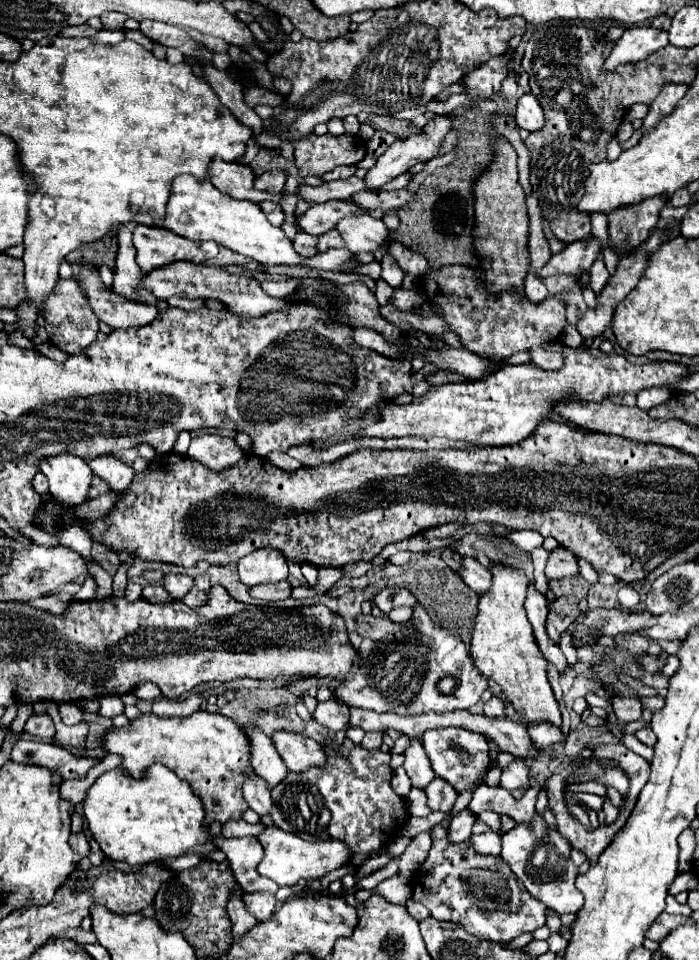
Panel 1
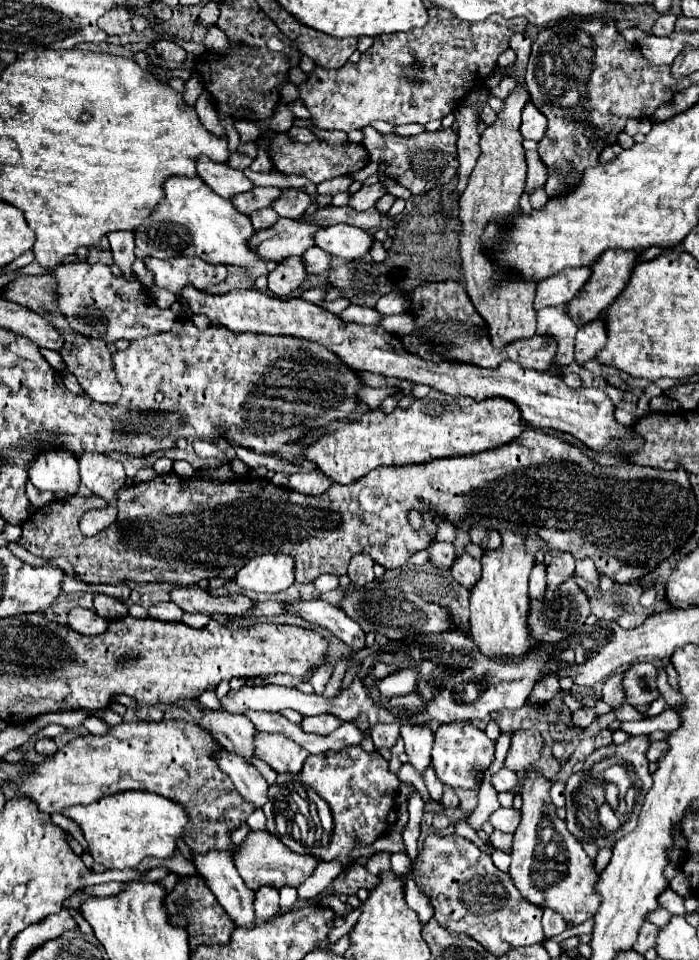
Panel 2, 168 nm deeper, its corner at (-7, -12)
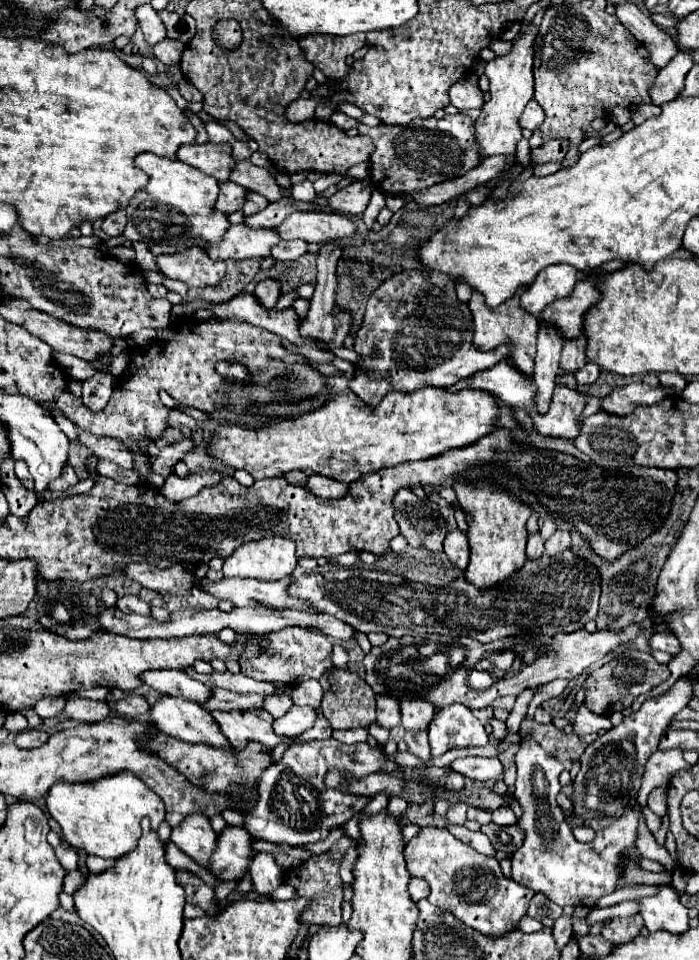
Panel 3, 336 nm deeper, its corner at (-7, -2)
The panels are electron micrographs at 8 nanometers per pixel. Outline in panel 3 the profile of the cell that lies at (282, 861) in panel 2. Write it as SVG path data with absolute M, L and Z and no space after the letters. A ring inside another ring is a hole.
M227 826L219 834L219 846L211 856L209 872L217 880L237 880L243 878L253 860L251 854L251 836L243 826Z

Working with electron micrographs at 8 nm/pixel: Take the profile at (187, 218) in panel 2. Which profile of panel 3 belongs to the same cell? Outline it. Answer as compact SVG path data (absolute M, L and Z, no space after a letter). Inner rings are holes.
M151 152L137 154L135 166L147 172L149 182L143 190L139 190L139 194L135 194L135 198L131 198L125 210L129 222L121 234L123 240L145 242L147 246L179 244L185 242L185 238L203 238L207 244L221 242L223 232L231 224L227 222L227 214L213 208L219 194L219 182L215 178L189 164L155 156Z

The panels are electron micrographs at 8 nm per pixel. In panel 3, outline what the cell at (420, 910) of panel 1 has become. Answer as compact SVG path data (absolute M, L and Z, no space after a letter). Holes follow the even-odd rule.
M413 878L411 884L409 884L409 894L415 902L419 902L421 898L427 898L429 896L429 886L427 882L423 882L423 878Z

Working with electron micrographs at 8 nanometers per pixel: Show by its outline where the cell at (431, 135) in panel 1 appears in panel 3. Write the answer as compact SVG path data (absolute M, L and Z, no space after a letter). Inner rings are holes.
M367 180L363 182L351 182L343 188L339 188L329 200L329 208L337 214L347 214L347 216L357 216L363 214L371 198L371 184Z

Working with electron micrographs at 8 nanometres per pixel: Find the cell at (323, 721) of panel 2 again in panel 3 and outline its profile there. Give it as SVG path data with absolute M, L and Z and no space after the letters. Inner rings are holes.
M291 706L287 714L273 720L275 734L283 734L289 738L301 736L315 722L315 708L311 706Z

